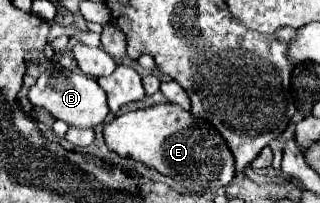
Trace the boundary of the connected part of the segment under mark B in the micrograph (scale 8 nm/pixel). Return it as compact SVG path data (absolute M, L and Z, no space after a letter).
M57 67L45 69L39 75L37 83L31 87L29 101L37 107L45 107L55 119L61 119L67 125L79 129L93 129L95 125L101 125L109 115L107 95L101 91L97 81L83 73L73 73L69 69L67 69L67 77L65 77L65 69L57 69Z

